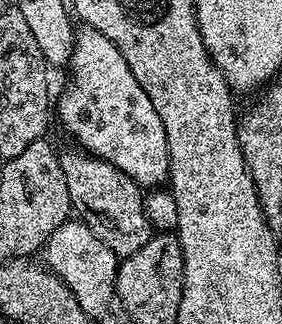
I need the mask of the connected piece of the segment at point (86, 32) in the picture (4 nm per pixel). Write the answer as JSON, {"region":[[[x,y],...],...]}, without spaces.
{"region":[[[82,26],[72,40],[68,71],[70,85],[56,96],[56,120],[74,139],[71,141],[84,152],[123,171],[143,189],[153,190],[165,185],[170,175],[170,159],[164,124],[160,114],[156,114],[156,106],[152,106],[152,98],[148,98],[148,94],[144,94],[144,86],[136,82],[136,74],[128,70],[124,54],[120,54],[120,50],[108,38],[104,38],[100,30]]]}

